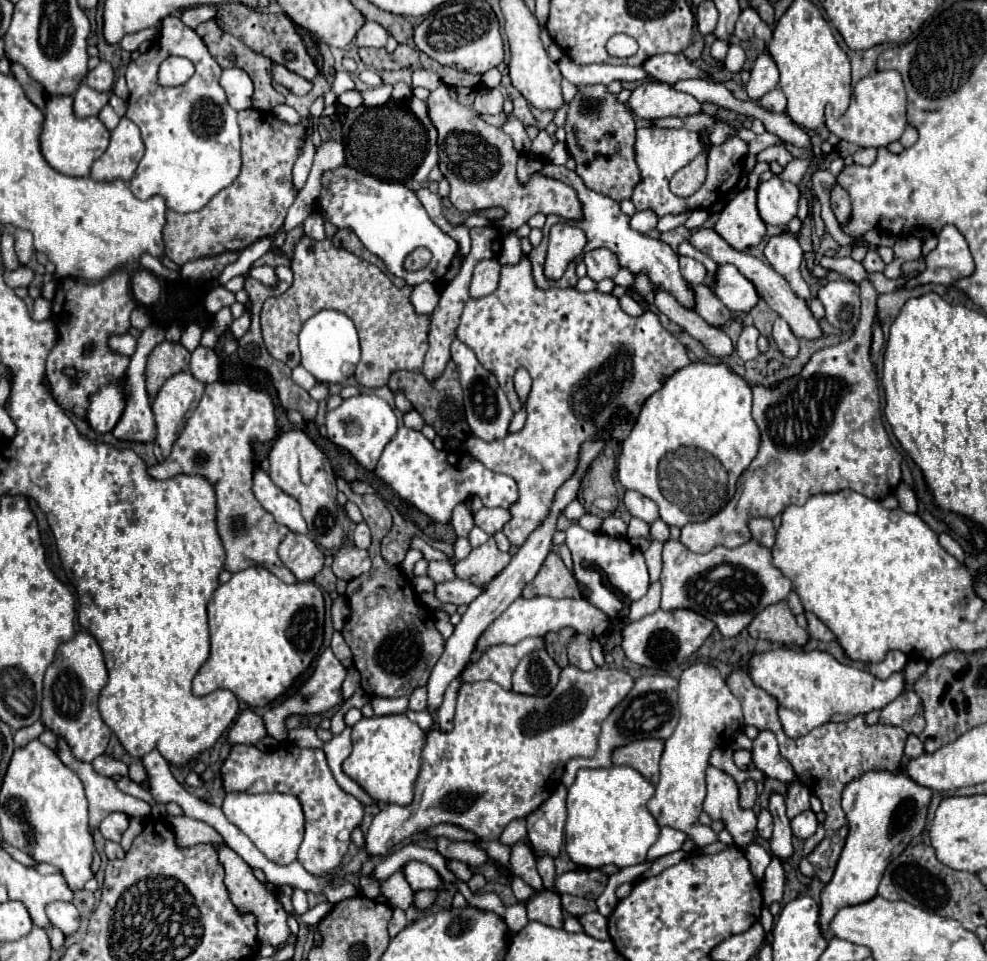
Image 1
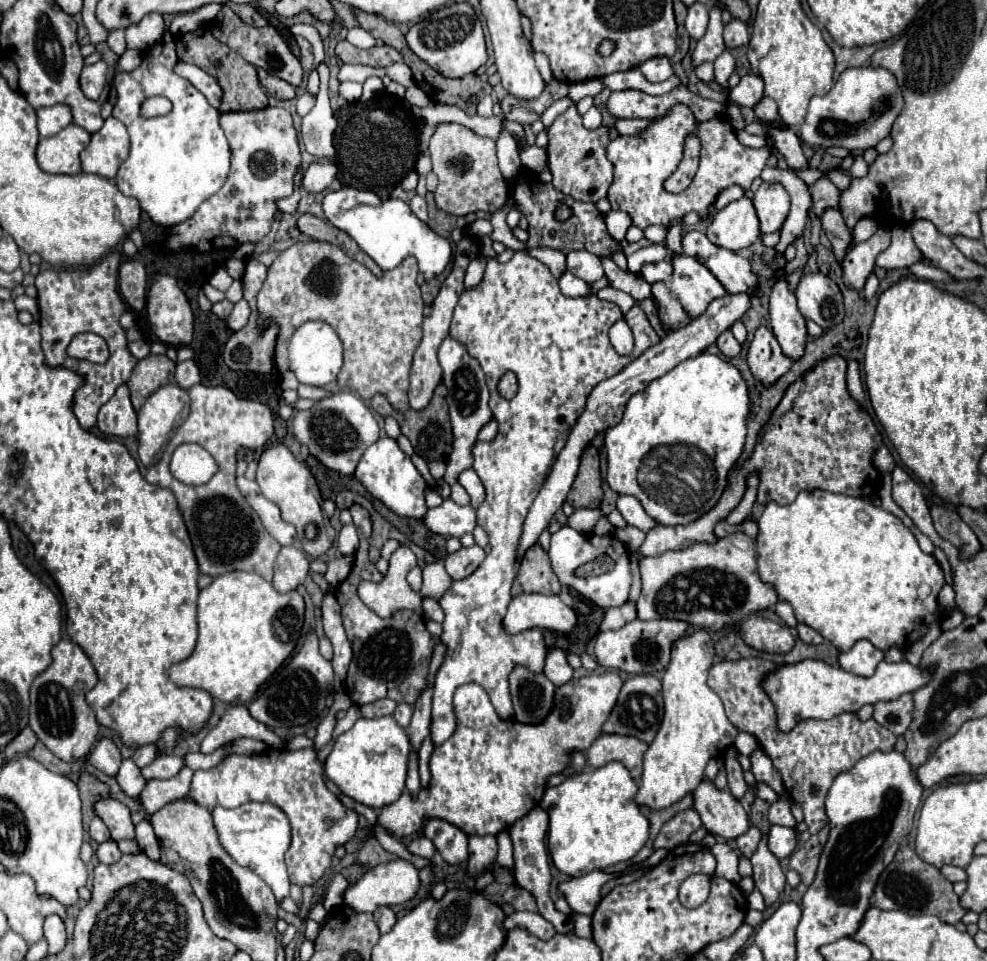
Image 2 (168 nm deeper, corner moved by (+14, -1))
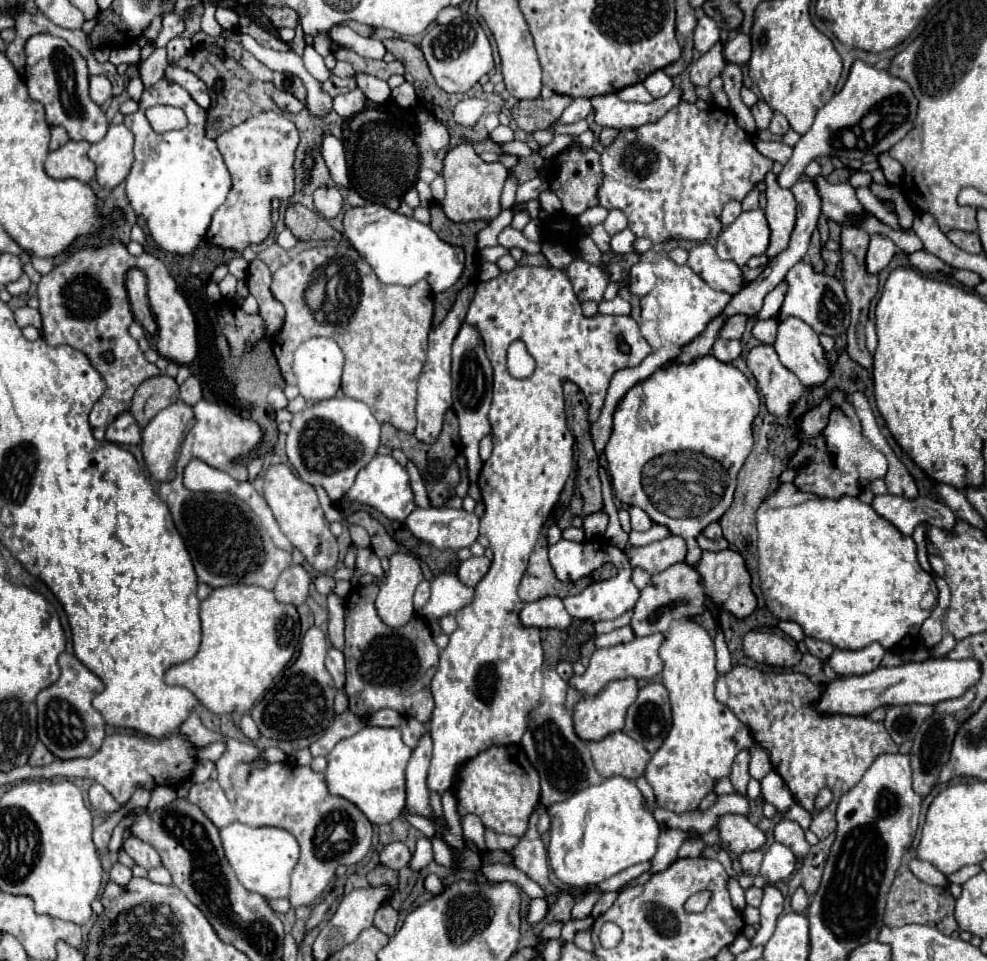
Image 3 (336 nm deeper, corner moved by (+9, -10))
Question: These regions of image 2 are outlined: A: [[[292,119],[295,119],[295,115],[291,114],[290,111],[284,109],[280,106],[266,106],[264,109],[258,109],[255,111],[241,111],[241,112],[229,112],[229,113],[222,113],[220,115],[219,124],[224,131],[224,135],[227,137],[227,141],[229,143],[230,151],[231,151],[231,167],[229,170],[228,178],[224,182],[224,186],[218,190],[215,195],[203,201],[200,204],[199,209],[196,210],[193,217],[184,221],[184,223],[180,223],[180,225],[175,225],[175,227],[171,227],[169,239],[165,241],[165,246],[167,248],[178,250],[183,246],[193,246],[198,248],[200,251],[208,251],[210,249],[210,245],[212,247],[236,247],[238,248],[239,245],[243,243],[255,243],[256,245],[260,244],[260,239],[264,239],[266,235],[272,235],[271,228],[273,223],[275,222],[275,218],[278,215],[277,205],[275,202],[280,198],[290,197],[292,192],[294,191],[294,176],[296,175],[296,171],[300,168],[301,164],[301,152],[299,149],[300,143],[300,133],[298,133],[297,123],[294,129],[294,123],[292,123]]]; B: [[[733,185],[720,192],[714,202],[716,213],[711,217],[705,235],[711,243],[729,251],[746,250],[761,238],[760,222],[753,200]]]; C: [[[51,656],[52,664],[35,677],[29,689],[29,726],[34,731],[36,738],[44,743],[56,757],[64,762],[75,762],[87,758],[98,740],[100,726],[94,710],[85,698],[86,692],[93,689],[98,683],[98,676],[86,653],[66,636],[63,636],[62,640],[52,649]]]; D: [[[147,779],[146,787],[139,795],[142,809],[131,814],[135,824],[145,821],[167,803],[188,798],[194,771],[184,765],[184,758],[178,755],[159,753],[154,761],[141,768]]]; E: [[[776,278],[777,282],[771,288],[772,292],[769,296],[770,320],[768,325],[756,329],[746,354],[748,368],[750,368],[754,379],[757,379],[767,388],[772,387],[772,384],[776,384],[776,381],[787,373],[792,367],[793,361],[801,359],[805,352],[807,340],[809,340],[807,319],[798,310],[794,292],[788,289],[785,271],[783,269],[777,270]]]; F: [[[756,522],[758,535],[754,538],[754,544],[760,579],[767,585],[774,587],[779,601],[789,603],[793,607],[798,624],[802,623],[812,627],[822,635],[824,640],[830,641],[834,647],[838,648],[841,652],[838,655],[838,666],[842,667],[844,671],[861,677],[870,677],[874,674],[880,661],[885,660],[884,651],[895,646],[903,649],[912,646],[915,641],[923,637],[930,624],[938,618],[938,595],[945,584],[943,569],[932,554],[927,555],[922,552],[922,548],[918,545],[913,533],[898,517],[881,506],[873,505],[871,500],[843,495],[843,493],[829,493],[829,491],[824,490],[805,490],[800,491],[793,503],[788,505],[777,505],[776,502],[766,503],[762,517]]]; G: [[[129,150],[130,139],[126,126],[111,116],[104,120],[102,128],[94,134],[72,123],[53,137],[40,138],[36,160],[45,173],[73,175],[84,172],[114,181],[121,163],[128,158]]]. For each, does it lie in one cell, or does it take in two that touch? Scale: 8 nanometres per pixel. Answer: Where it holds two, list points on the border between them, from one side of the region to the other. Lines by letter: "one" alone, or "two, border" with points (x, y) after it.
A: one
B: two, border (744, 196), (732, 200), (716, 212)
C: one
D: two, border (184, 765), (175, 775), (169, 778), (150, 778), (147, 780)
E: two, border (768, 324), (779, 349), (793, 360)
F: two, border (840, 651), (846, 650), (857, 640), (866, 638), (882, 652)
G: two, border (91, 134), (89, 142), (79, 153), (82, 171)

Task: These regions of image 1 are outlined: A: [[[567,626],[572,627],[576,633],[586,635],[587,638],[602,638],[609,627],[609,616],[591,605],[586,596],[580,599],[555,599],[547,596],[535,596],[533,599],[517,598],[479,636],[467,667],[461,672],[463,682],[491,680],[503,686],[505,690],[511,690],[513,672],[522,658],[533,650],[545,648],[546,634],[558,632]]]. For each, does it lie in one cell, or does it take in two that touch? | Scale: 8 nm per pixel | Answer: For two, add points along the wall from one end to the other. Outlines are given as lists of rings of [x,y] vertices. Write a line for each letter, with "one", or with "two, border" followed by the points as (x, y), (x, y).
A: two, border (543, 637), (528, 637), (513, 644), (491, 645), (483, 650), (477, 661), (467, 665)

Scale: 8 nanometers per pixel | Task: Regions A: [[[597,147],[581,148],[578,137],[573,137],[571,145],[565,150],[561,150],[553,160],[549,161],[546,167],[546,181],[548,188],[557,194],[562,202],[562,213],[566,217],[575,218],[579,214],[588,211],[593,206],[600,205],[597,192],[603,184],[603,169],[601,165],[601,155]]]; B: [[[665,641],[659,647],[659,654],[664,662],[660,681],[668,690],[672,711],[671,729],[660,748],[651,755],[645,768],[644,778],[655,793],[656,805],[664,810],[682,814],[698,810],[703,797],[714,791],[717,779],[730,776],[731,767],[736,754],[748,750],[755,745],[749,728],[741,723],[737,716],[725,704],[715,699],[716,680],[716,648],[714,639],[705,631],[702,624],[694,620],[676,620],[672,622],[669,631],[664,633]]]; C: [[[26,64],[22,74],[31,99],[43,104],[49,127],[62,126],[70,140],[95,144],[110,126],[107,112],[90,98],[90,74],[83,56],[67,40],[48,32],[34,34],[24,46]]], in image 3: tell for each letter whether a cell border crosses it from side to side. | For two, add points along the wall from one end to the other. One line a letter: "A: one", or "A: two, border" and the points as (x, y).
A: one
B: one
C: one

